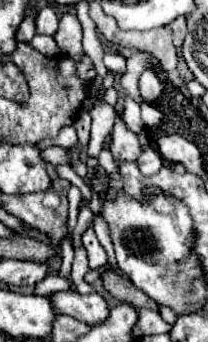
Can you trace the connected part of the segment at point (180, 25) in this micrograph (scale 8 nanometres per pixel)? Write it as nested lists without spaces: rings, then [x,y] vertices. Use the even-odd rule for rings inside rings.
[[[184,17],[174,19],[168,27],[172,29],[172,35],[174,35],[174,47],[180,49],[182,47],[182,41],[184,41],[184,35],[186,35],[186,19]]]

